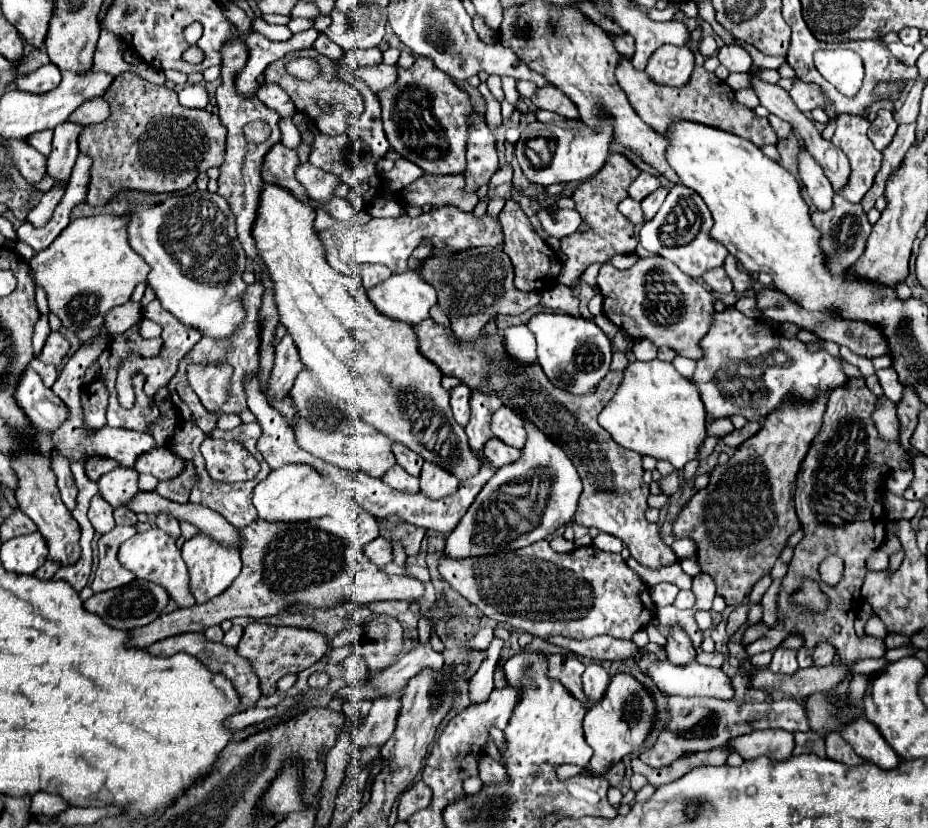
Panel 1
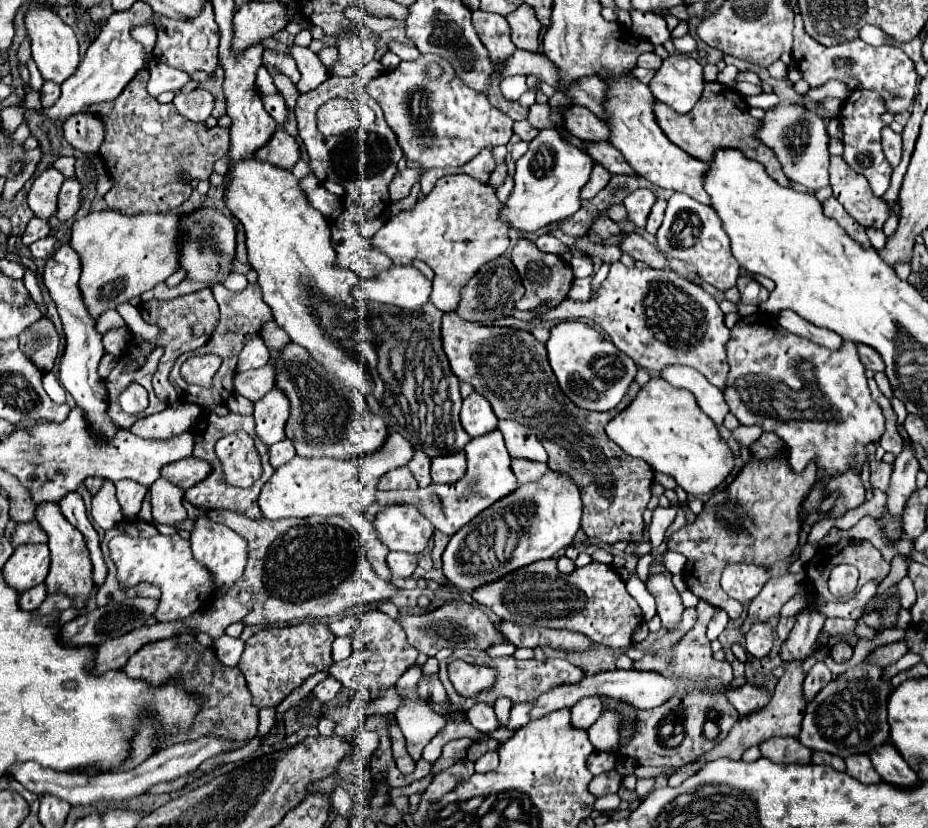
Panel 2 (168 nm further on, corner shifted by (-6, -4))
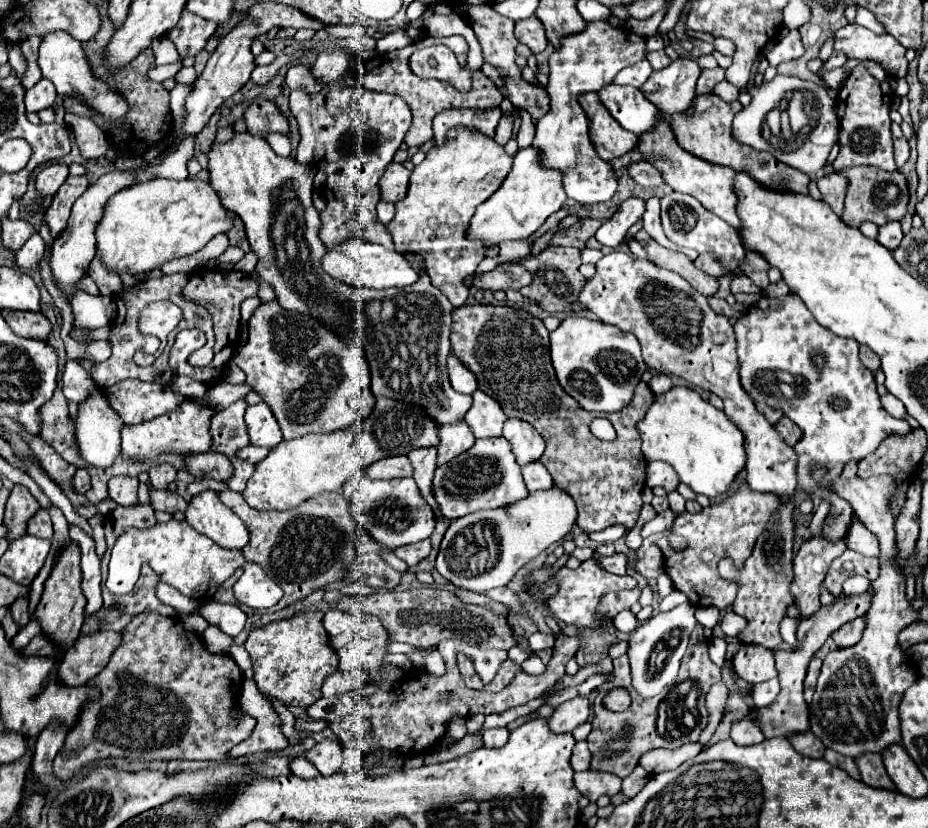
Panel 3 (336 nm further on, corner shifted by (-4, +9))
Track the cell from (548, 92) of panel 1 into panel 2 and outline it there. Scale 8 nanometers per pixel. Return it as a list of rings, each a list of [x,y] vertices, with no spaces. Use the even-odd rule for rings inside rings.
[[[578,104],[566,112],[566,128],[582,142],[608,142],[610,138],[608,124],[598,120],[590,110]]]

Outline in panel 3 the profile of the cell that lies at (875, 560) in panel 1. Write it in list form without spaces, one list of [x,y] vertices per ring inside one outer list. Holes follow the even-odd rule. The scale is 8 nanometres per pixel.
[[[784,617],[780,621],[780,635],[782,639],[790,645],[790,647],[796,647],[796,621],[792,617]]]

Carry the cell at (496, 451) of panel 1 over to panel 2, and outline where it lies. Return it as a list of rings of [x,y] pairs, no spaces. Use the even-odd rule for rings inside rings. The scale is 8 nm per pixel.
[[[512,460],[512,472],[518,478],[518,484],[530,484],[542,478],[546,470],[546,464],[542,462],[532,462],[532,460]]]

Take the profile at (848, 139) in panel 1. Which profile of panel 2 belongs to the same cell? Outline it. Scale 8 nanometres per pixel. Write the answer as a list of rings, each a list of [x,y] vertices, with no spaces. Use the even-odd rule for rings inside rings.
[[[854,90],[850,92],[850,96],[844,100],[842,110],[840,110],[840,124],[844,130],[844,160],[846,164],[856,170],[862,172],[862,176],[868,178],[872,192],[876,196],[882,196],[888,186],[890,186],[890,174],[892,174],[892,166],[886,162],[884,152],[882,152],[882,144],[880,144],[880,132],[886,126],[882,122],[882,114],[886,112],[886,106],[882,102],[880,94],[868,92],[868,90]]]

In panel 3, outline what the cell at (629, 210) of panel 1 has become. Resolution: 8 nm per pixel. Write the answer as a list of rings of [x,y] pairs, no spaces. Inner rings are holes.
[[[608,21],[586,23],[584,31],[560,37],[560,45],[548,59],[550,81],[546,93],[550,97],[550,109],[536,123],[536,149],[544,157],[544,165],[552,169],[564,169],[564,189],[570,199],[590,205],[610,201],[616,193],[616,177],[606,161],[598,157],[588,137],[588,119],[578,103],[580,93],[596,91],[616,77],[616,73],[628,65],[634,65],[646,57],[646,39],[626,27],[612,27]]]

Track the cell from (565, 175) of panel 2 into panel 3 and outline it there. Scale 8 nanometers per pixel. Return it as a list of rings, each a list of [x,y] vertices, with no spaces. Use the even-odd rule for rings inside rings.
[[[536,147],[518,149],[514,155],[514,165],[500,189],[478,205],[472,221],[470,221],[470,237],[484,239],[488,247],[498,245],[506,239],[526,239],[530,237],[552,213],[562,209],[568,201],[568,195],[562,185],[564,171],[560,169],[544,169],[542,155]]]

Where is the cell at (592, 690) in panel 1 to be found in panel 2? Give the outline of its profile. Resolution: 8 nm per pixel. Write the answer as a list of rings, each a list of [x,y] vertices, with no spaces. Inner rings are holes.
[[[598,696],[582,698],[574,708],[570,708],[570,722],[574,728],[588,730],[602,714],[602,702]]]

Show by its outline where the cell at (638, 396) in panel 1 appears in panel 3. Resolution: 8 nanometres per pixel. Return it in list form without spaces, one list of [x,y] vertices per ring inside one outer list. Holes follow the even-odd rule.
[[[672,387],[670,391],[656,395],[644,419],[636,423],[636,429],[642,437],[642,453],[648,461],[660,459],[670,463],[682,483],[706,497],[724,493],[746,465],[744,435],[736,431],[724,411],[706,403],[690,387]]]

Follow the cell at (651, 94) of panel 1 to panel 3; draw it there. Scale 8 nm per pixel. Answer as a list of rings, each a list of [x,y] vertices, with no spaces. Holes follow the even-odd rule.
[[[702,93],[702,95],[696,95],[692,113],[682,111],[682,113],[668,115],[668,123],[670,123],[670,127],[676,135],[676,141],[688,153],[692,153],[700,159],[718,163],[718,165],[728,165],[734,171],[746,169],[756,181],[760,181],[768,189],[788,189],[788,191],[794,191],[794,193],[808,193],[808,183],[810,183],[808,175],[780,163],[768,151],[756,151],[750,145],[744,145],[744,143],[736,141],[736,137],[732,135],[732,119],[740,109],[742,109],[740,101],[726,103],[724,99],[720,99],[714,93]]]

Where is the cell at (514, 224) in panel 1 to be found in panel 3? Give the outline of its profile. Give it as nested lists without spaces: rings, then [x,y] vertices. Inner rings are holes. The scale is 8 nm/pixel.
[[[548,245],[538,255],[528,255],[520,259],[520,265],[524,265],[532,273],[532,285],[520,289],[520,293],[540,301],[542,309],[550,313],[558,313],[558,311],[568,311],[568,305],[576,303],[576,293],[580,293],[580,285],[584,285],[584,277],[578,271],[580,251],[576,247]]]

